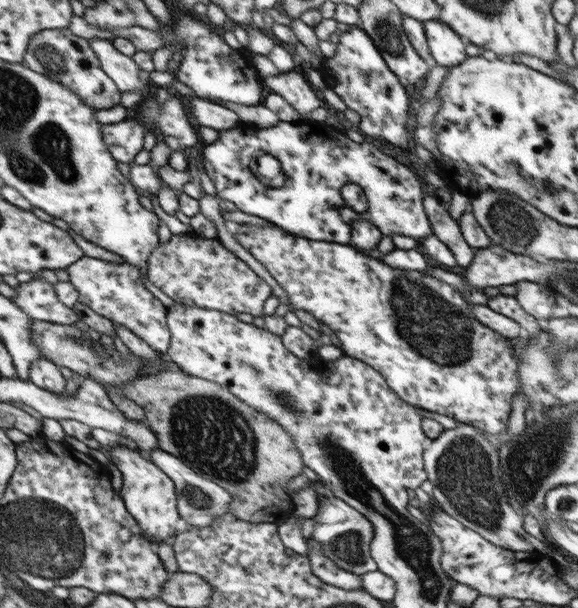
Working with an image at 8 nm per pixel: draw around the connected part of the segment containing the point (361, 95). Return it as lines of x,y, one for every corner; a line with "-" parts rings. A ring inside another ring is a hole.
354,25
349,31
339,33
340,42
333,58
325,59
319,71
327,87
340,96
348,109
356,111
361,121
358,129
364,136
375,136
387,140
403,150
408,146
408,96
409,91
399,81
380,56
374,42
365,30

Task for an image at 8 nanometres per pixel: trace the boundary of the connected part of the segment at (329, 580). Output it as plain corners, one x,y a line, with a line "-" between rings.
310,538
307,540
309,544
309,561
311,564
311,571
326,584
333,585
337,588
350,590
361,590
362,579
361,575
353,572
346,572
342,570
330,558
322,554
320,543
317,540

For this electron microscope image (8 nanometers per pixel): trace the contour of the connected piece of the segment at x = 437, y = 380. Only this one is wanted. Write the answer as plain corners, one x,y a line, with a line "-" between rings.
249,223
229,224
230,230
232,230
233,236
246,250
262,265
266,270
277,280
278,284
286,292
290,304
292,307
300,310
306,310
310,312
312,316
315,316
319,322
323,322
326,326
329,326
338,340
340,340
341,350
346,356
361,360
366,364
369,364
372,368
375,368
389,384
389,387
401,397
403,401
406,401
412,406
428,410
430,412
438,412
438,414
444,414
459,420
464,424
472,425
474,428
484,432
486,435
500,434
507,430
508,418
510,418
510,412
512,406
510,405
514,396
519,392
519,376
518,376
518,363
513,354
515,351
514,343
512,339
508,339
502,336
499,332
480,324
474,316
472,316
471,303
462,298
458,294
458,290
454,290
452,286
438,286
438,282
431,276
424,276
424,272
418,272
418,270
394,270
390,266
386,266
384,262
376,260
376,258
370,258
370,256
364,256
360,254
356,248
350,248
351,244
329,243
318,240
308,240
301,236
293,235
292,233
286,233
278,227
268,226
254,226

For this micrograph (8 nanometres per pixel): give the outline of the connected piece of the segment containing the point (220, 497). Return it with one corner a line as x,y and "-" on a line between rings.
154,449
147,454
150,461
154,462
156,467
160,468
162,472
169,476
174,482
176,488
177,507
179,516
189,525
196,528
206,528
210,526
218,516
226,514
234,499
222,486
217,482
209,480
208,477
200,476
198,472
194,472
189,468
184,461
179,460
178,457
172,456
162,449

